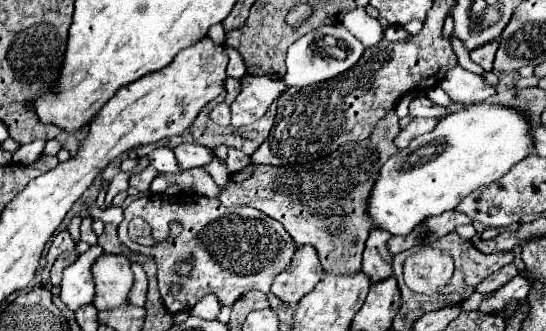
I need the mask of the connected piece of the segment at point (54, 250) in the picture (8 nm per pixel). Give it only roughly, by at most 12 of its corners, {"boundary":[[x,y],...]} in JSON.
{"boundary":[[60,231],[54,237],[48,253],[46,265],[40,271],[42,285],[50,281],[50,269],[56,257],[64,251],[74,249],[68,231]]}

